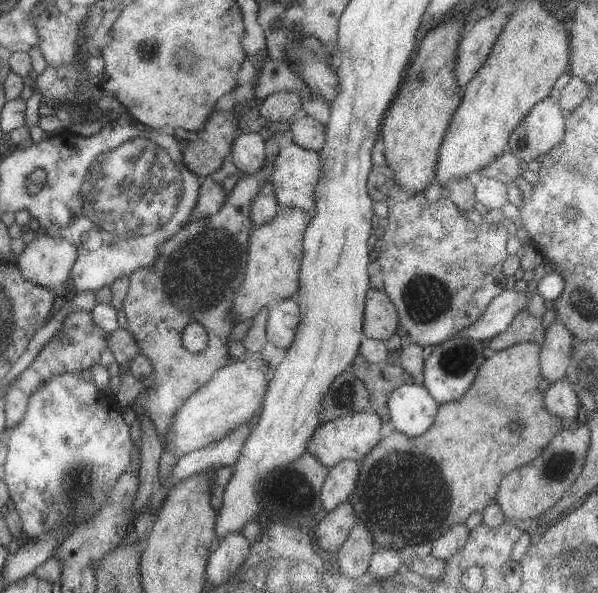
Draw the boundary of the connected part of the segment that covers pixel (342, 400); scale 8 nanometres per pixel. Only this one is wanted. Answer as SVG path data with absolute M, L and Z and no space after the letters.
M341 372L327 388L321 406L319 422L331 422L341 416L351 416L355 412L365 412L369 404L369 394L363 384L355 378L355 372Z

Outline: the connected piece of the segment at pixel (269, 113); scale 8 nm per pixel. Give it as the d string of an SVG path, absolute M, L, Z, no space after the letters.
M277 92L259 104L259 118L269 124L287 124L287 118L299 110L299 98L293 92Z

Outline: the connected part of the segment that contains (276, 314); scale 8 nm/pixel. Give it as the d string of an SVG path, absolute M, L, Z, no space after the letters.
M293 296L283 298L281 302L273 304L269 314L267 314L265 340L275 348L287 350L291 340L293 340L293 336L295 336L297 322L299 322L297 300Z

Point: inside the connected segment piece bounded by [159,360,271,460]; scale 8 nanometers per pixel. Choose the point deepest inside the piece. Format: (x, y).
(232, 395)

